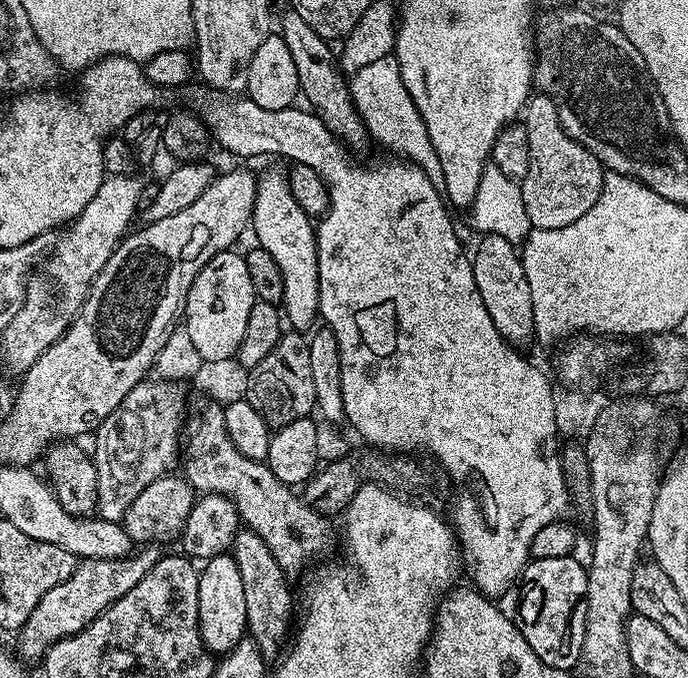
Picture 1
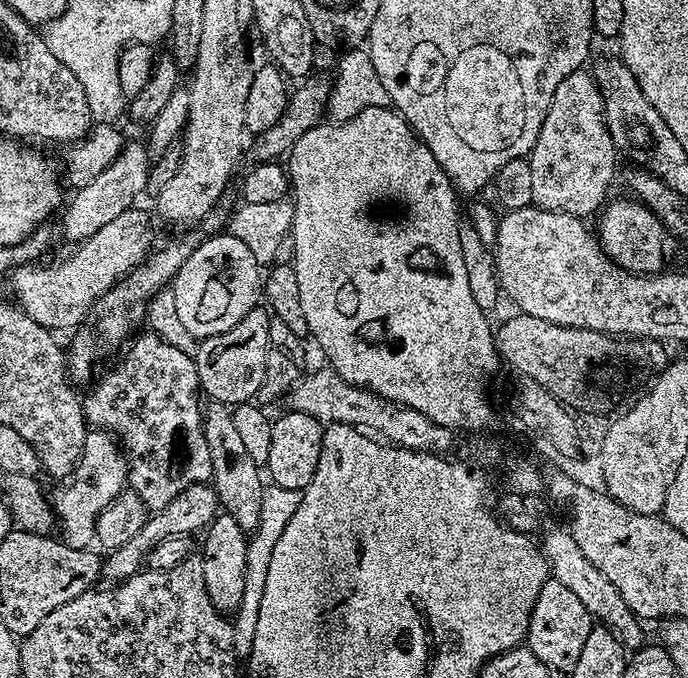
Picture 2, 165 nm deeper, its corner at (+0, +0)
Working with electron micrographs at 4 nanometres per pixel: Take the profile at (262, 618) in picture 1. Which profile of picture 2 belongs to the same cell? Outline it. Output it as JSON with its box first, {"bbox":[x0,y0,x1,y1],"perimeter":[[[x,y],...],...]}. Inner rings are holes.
{"bbox":[203,402,266,534],"perimeter":[[[212,402],[203,409],[203,413],[204,433],[210,450],[212,489],[218,494],[218,502],[226,515],[234,518],[234,522],[242,526],[245,534],[251,534],[256,531],[258,522],[262,518],[262,498],[266,480],[262,475],[261,465],[256,464],[254,458],[250,458],[246,445],[240,440],[238,430],[234,427],[232,408],[229,405]]]}

